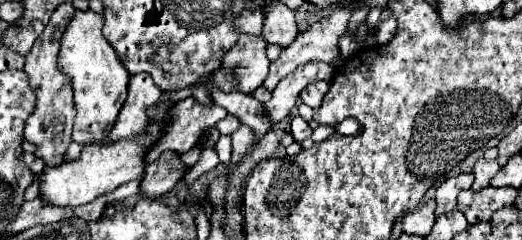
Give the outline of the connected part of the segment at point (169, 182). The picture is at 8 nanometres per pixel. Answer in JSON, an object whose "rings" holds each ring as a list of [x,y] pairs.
{"rings":[[[165,151],[157,161],[147,165],[147,171],[141,181],[143,197],[161,197],[175,187],[175,183],[185,175],[185,165],[179,161],[175,151]]]}

